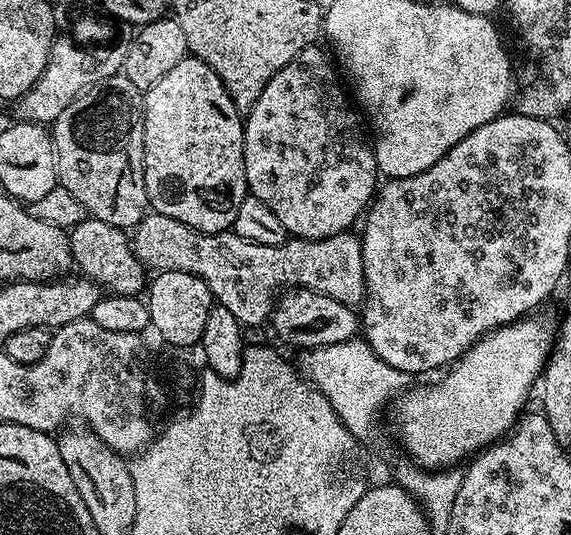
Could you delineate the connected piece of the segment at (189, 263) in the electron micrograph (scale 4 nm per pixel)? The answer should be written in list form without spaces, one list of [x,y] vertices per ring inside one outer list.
[[[147,212],[145,219],[133,230],[132,244],[134,254],[139,257],[147,270],[167,273],[168,271],[184,271],[188,275],[196,275],[208,287],[208,291],[217,304],[228,307],[232,315],[236,315],[243,327],[262,325],[271,320],[280,294],[288,289],[311,289],[317,293],[328,295],[340,303],[354,307],[365,298],[366,280],[364,279],[364,259],[362,258],[362,242],[353,232],[337,233],[324,239],[309,241],[307,237],[287,239],[279,245],[261,245],[252,243],[232,231],[225,233],[202,233],[199,229],[188,227],[168,215]]]

